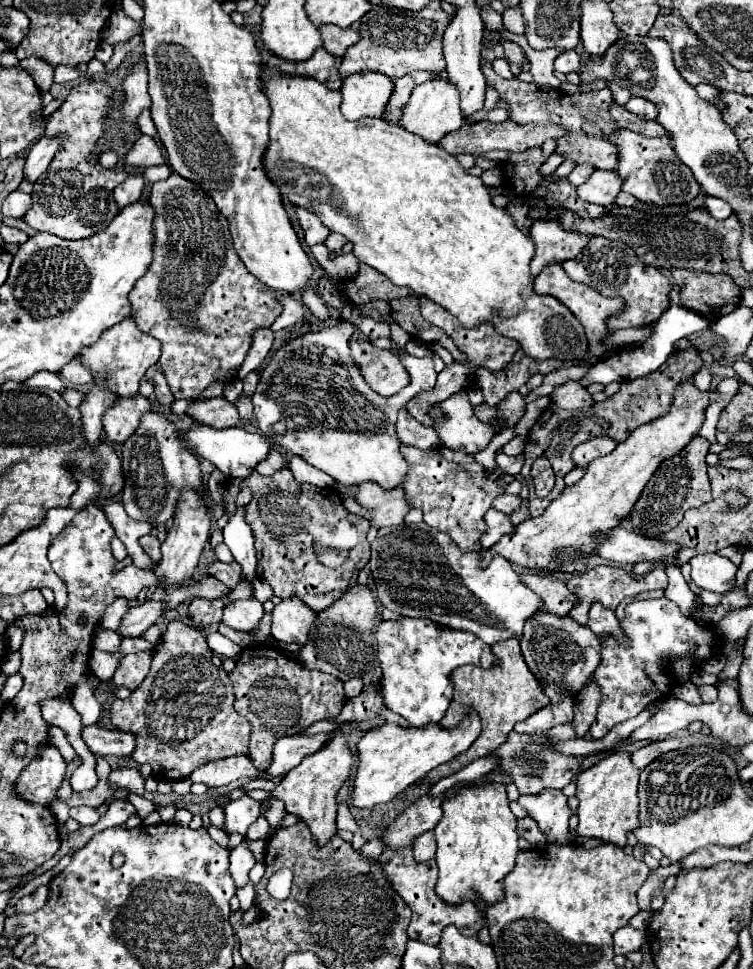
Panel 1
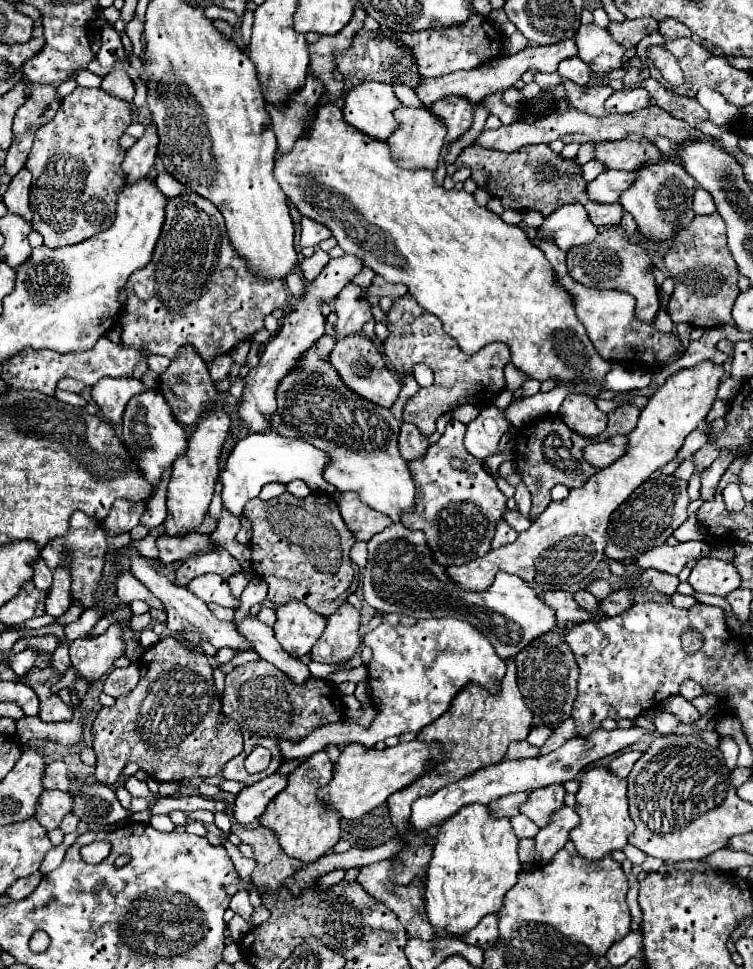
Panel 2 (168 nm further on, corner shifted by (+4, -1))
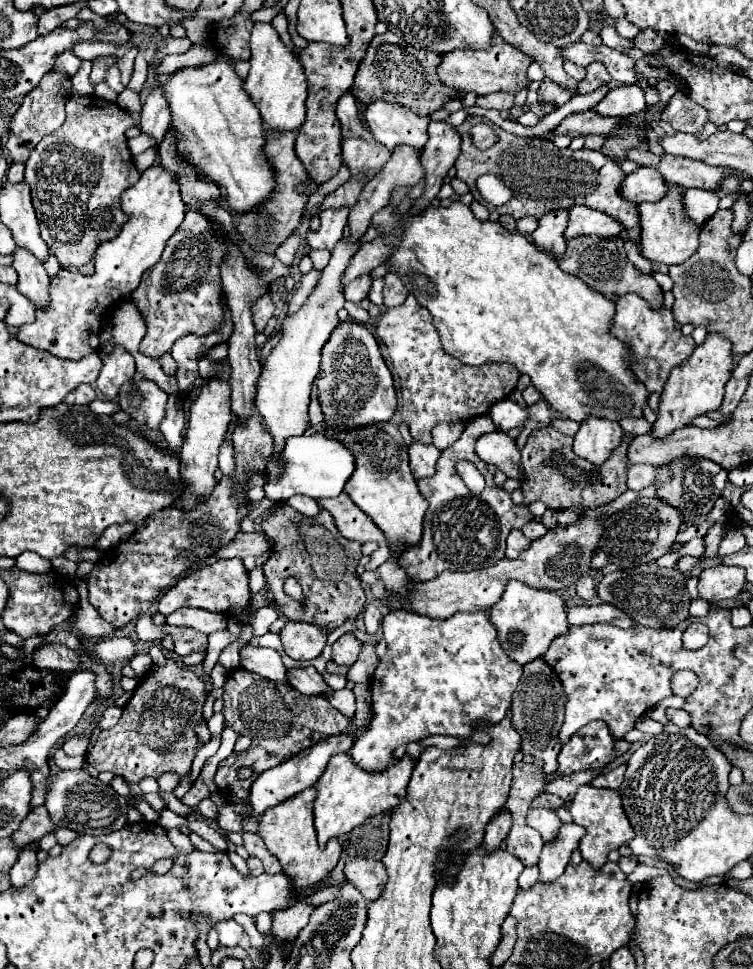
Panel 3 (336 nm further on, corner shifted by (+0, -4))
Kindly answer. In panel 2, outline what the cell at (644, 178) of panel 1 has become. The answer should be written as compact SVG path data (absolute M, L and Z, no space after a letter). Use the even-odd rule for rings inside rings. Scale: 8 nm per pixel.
M657 159L639 167L635 183L623 191L619 203L625 211L633 215L639 225L639 231L649 239L667 239L685 229L693 219L693 193L695 181L687 175L681 163L671 159Z

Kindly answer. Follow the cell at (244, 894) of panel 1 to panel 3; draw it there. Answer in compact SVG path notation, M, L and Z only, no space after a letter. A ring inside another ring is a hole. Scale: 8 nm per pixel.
M221 920L219 924L215 924L215 932L219 936L221 946L237 946L243 928L235 920Z

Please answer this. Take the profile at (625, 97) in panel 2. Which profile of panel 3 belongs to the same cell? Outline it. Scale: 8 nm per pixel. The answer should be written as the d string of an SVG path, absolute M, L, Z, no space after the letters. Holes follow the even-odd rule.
M619 86L607 92L607 96L595 106L595 112L601 116L627 116L643 110L645 106L645 94L641 86Z

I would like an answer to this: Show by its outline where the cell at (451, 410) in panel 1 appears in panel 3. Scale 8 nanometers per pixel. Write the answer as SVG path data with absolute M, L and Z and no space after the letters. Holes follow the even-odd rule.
M495 430L487 436L481 436L477 440L477 454L483 462L495 464L497 470L501 470L507 478L513 478L513 480L523 478L521 456L519 456L517 444L505 432Z

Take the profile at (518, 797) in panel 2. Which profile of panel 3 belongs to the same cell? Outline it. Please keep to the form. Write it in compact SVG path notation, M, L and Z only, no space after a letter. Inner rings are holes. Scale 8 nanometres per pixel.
M501 812L499 816L495 816L495 820L485 830L485 838L483 838L483 850L485 852L493 852L499 848L503 838L507 838L507 834L509 834L511 822L513 822L511 814L507 814L507 812Z

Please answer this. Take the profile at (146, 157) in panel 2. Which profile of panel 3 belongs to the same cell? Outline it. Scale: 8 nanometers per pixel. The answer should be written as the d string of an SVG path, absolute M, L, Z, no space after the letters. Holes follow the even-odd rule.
M161 86L149 90L149 94L145 96L139 126L141 126L141 132L153 136L157 142L161 142L165 132L169 130L171 110L169 110L169 102L167 102Z

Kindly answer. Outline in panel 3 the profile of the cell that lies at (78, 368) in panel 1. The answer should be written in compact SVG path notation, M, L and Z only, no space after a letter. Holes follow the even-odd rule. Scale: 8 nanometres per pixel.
M91 384L79 386L75 392L71 392L71 394L65 398L67 404L89 404L89 402L93 402L93 400L95 400L95 390L93 390Z

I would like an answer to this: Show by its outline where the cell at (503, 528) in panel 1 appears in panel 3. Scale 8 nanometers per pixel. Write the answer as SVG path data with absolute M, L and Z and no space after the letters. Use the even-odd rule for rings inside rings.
M511 530L511 534L507 536L507 550L505 550L505 556L507 558L517 558L525 548L531 546L531 540L527 540L523 536L521 530Z

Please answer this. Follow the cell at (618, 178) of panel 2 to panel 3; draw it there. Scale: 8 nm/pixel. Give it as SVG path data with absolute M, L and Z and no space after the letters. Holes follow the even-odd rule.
M639 168L637 172L625 178L621 194L625 196L625 200L641 204L661 200L667 194L667 190L669 188L661 172L657 172L655 168Z

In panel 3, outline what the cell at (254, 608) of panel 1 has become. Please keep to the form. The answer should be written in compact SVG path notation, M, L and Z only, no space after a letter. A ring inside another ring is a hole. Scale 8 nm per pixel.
M311 666L307 670L301 670L301 668L289 670L289 682L291 682L293 690L297 690L301 694L307 694L307 696L327 696L329 694L327 682Z

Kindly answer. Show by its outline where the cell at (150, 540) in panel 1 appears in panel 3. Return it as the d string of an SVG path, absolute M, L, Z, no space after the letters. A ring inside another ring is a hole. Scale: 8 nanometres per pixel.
M239 532L231 544L223 546L219 552L215 552L215 558L245 558L245 556L261 556L265 552L271 552L273 546L265 534L245 534Z

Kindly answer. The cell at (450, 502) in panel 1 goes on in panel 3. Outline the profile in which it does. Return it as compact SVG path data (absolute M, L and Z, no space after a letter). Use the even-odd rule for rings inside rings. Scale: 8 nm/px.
M483 414L475 418L467 428L463 430L461 438L447 450L441 452L441 458L437 462L437 472L433 478L417 480L417 486L421 494L429 502L429 510L425 512L425 524L423 524L423 538L419 548L411 548L405 554L399 556L399 564L411 576L415 582L427 582L437 578L443 570L481 570L497 564L501 558L505 558L505 540L507 534L515 528L523 528L527 522L531 522L535 516L525 506L515 506L511 502L509 492L503 488L499 490L493 484L493 476L487 472L487 464L479 460L475 454L475 442L487 432L493 432L495 424L493 420ZM459 460L469 460L475 464L475 468L485 476L487 486L481 494L473 494L461 476L455 470L455 464Z

